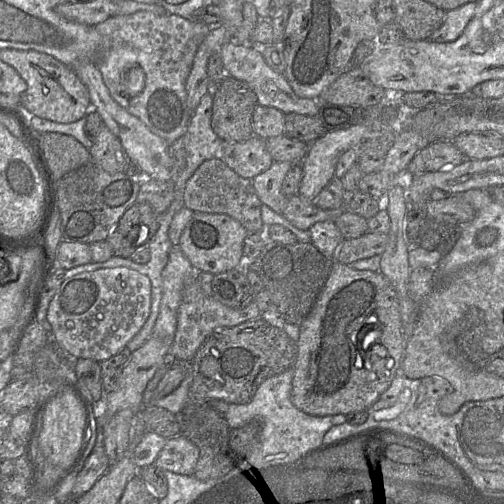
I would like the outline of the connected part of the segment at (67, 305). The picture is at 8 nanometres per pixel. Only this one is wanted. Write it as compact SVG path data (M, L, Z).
M128 267L101 268L67 278L47 309L52 340L73 358L102 362L121 352L151 312L151 280Z

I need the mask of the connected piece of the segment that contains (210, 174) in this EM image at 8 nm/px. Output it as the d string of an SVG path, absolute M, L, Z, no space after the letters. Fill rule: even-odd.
M222 158L204 161L188 179L184 189L184 206L204 213L227 214L238 220L250 233L264 233L260 200L252 179L244 178L232 170Z

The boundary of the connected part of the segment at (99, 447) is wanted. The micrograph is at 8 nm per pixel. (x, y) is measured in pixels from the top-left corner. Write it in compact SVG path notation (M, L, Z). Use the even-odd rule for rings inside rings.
M98 429L97 442L78 473L69 498L80 498L109 468L110 461L104 451L102 431Z

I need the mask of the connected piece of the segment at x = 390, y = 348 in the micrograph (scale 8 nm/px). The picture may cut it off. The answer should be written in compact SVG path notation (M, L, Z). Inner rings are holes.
M335 262L329 279L325 285L321 296L316 305L309 314L309 316L302 322L300 327L300 335L297 341L298 356L293 365L293 379L292 379L292 401L300 410L314 415L325 416L333 414L347 415L352 412L366 411L389 387L391 381L397 374L400 374L400 364L404 355L407 340L405 340L405 333L403 329L400 302L396 290L392 283L381 273L377 271L358 270L352 268L350 265ZM369 330L377 330L380 333L380 344L372 346L372 348L364 351L362 349L362 341L368 334Z

